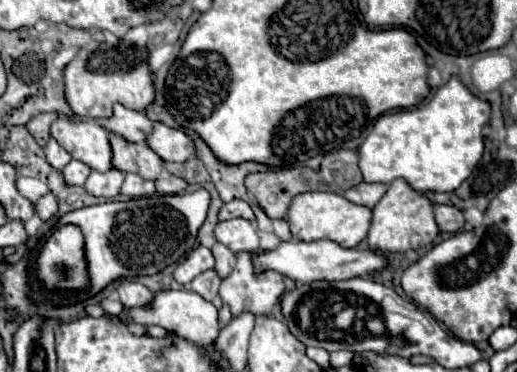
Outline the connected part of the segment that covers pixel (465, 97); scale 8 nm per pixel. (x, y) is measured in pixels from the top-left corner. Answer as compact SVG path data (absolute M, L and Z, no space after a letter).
M452 76L426 106L389 111L376 118L372 132L358 148L362 178L382 184L404 178L416 192L452 192L482 158L482 128L488 120L490 106Z

